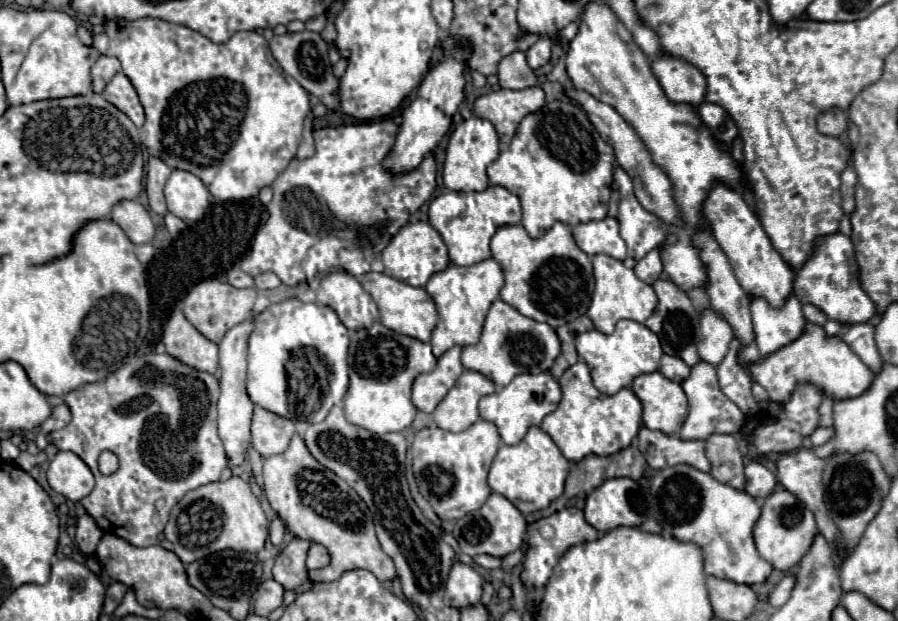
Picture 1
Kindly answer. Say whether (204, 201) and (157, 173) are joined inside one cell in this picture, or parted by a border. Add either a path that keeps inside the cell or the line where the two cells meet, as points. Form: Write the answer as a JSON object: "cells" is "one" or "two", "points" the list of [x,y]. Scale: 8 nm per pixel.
{"cells":"two","points":[[167,212],[167,203],[164,195],[164,187],[166,181],[168,180],[168,177],[172,174],[173,170]]}

